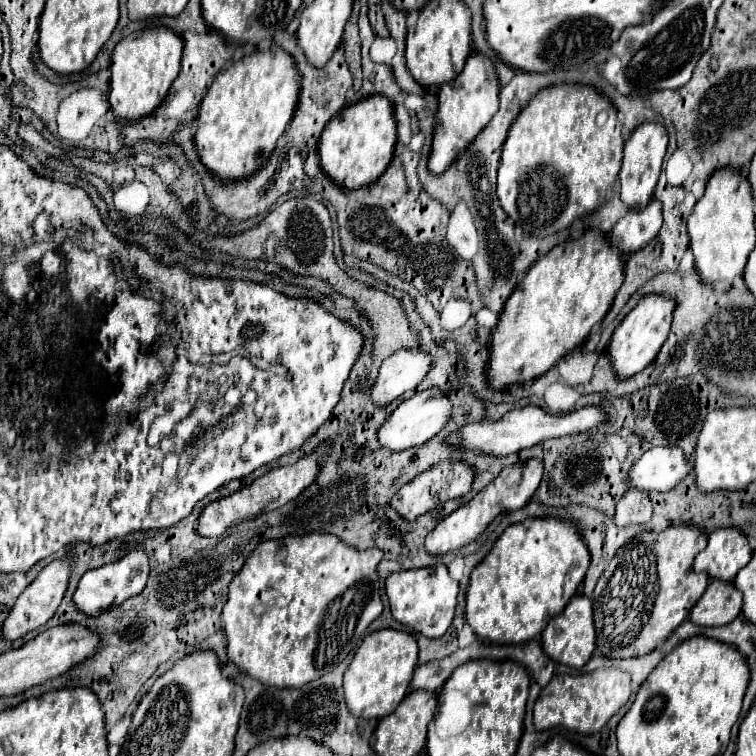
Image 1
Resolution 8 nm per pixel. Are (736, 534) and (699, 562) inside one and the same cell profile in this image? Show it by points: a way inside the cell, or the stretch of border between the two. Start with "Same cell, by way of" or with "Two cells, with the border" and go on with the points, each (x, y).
Same cell, by way of (722, 535)

